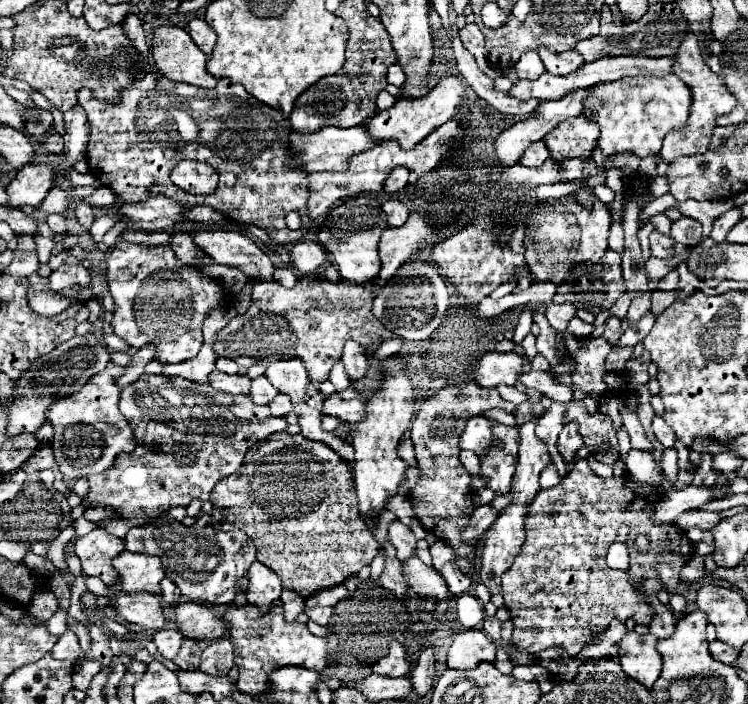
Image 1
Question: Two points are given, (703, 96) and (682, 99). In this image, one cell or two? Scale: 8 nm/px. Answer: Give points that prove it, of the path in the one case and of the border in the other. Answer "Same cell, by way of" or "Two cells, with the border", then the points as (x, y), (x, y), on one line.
Two cells, with the border (659, 158), (664, 137), (670, 131), (685, 130), (686, 123), (689, 122), (690, 107), (693, 103), (690, 87), (674, 74)

